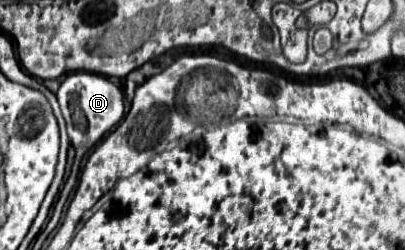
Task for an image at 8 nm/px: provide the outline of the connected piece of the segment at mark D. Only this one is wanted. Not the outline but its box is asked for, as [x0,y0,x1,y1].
[57,73,123,200]

